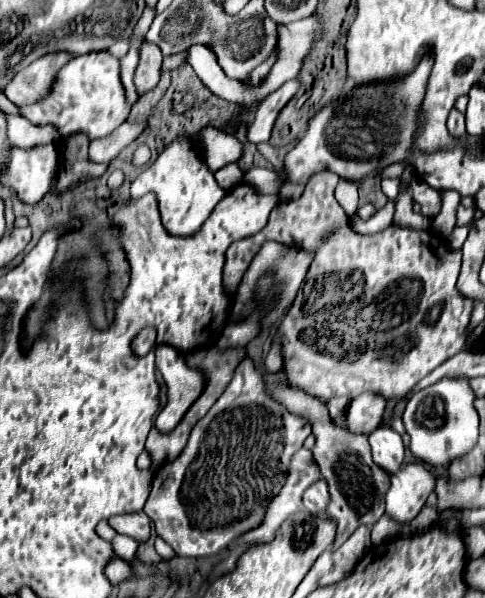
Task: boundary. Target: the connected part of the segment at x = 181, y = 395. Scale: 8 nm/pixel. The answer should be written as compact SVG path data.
M159 345L159 349L155 349L155 357L157 369L163 373L167 383L167 405L157 415L155 425L161 431L169 431L181 421L185 411L199 397L203 389L203 377L189 369L185 365L185 355L179 355L179 351L173 347Z

